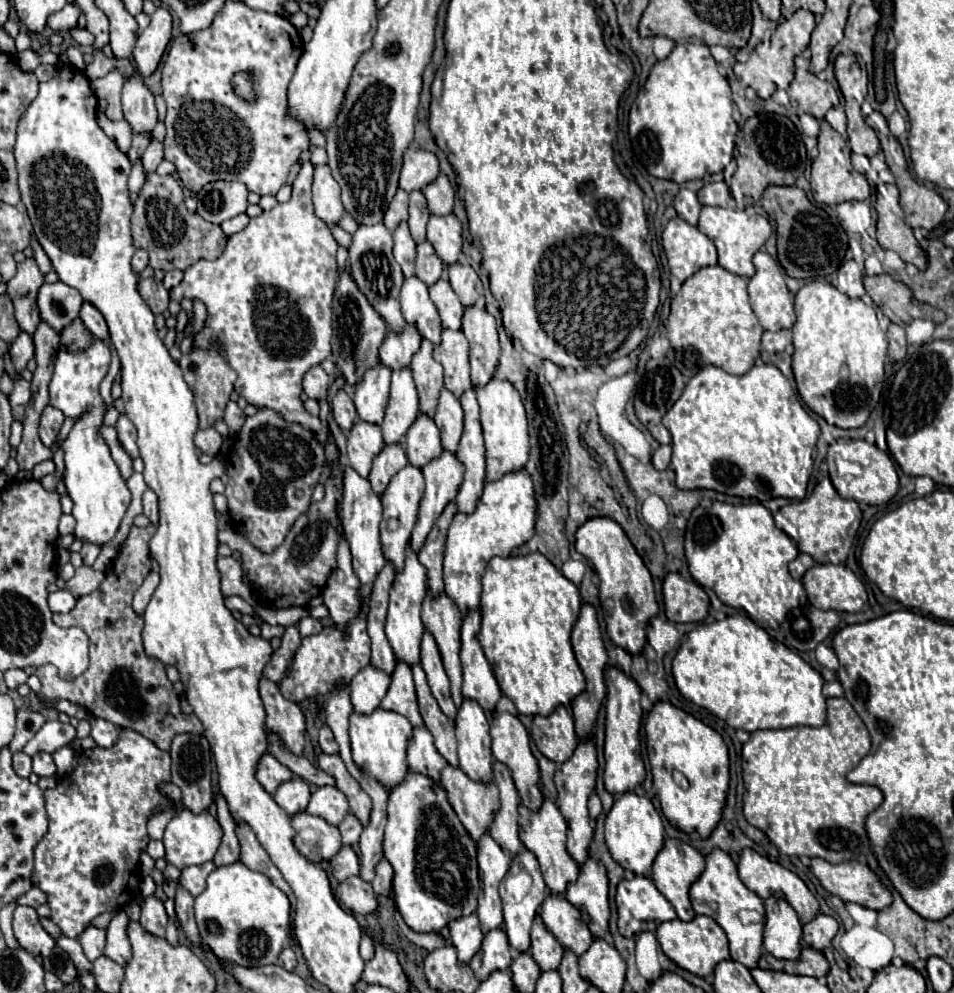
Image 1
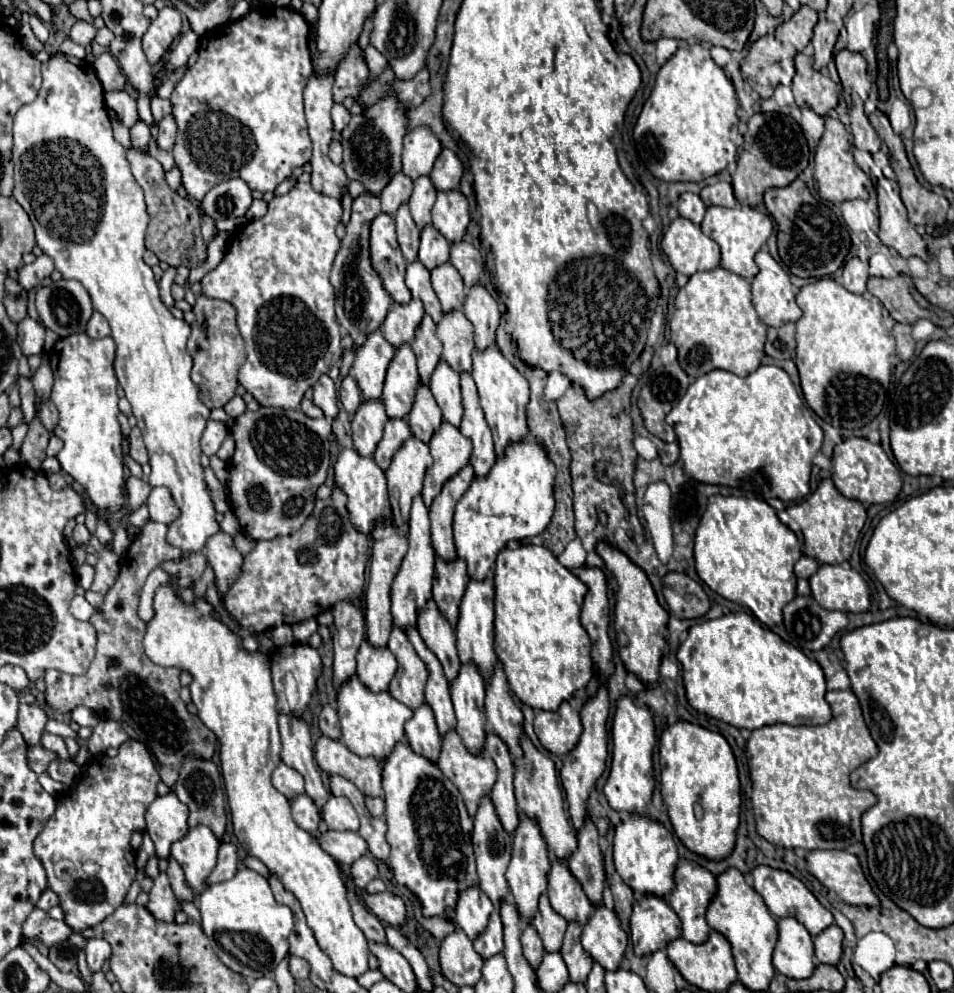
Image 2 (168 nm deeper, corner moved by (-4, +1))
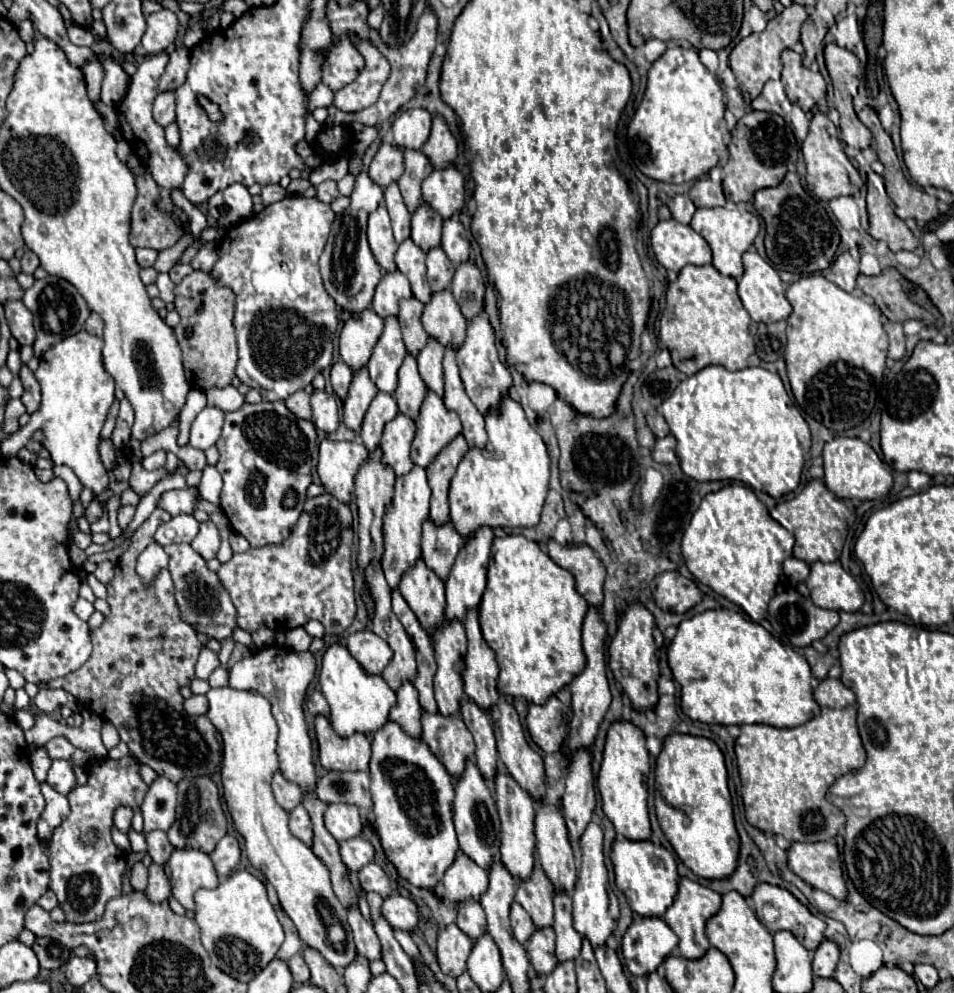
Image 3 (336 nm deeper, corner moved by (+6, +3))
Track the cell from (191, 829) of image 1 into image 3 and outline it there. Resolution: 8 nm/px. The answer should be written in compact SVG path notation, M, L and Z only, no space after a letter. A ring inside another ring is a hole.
M174 849L168 865L172 895L184 909L194 909L192 895L200 887L212 889L214 885L218 885L218 875L214 871L210 857L198 849Z

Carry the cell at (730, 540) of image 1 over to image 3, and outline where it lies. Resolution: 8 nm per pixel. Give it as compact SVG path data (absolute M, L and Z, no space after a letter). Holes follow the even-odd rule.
M728 485L716 493L708 493L698 511L694 513L684 539L682 539L682 555L686 559L686 567L690 573L718 595L736 603L752 621L760 623L768 615L768 603L777 594L776 587L782 574L782 563L792 555L794 535L788 533L778 521L774 521L766 509L766 505L754 495L750 487L744 485Z

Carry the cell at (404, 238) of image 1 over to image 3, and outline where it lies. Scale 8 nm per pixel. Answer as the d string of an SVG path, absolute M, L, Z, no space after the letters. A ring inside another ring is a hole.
M396 183L388 185L384 189L384 199L386 199L386 209L390 213L394 239L396 239L396 243L402 243L410 237L410 213L402 201L402 195L400 195L400 189Z

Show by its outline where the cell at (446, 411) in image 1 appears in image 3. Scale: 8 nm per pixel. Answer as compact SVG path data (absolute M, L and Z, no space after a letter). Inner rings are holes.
M430 339L428 345L416 357L422 381L438 397L444 395L444 367L442 367L442 359L444 359L444 347L438 345L438 341L434 341L434 339Z

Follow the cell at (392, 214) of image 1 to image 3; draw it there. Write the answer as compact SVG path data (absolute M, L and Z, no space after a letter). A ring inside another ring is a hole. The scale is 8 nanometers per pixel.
M380 145L368 175L370 179L380 185L382 189L386 189L390 183L398 181L400 175L404 173L404 159L402 159L402 151L398 147L392 145Z

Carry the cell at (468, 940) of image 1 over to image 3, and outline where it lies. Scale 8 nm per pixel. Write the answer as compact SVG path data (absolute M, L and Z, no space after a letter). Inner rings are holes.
M460 851L454 865L446 871L442 883L446 887L446 897L452 905L458 905L466 899L480 901L480 895L486 893L488 871L474 865L474 861L470 861L470 857Z

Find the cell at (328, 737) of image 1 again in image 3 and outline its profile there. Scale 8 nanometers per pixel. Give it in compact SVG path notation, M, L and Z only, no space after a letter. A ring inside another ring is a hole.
M316 689L310 697L308 697L308 701L306 701L306 709L308 709L308 713L310 715L322 715L322 717L328 717L330 715L330 707L328 707L328 701L324 699L324 695Z

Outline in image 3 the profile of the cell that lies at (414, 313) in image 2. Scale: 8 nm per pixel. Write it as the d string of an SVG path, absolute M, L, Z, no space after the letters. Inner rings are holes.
M388 273L382 277L382 281L378 283L376 295L372 299L372 309L382 317L396 317L398 309L400 309L400 301L402 299L410 299L412 291L410 291L410 283L408 279L400 273Z

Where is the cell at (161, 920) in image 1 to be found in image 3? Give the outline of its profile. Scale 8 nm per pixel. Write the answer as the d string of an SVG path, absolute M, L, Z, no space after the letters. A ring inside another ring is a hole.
M154 863L150 865L150 879L144 893L152 903L164 903L170 897L170 883L166 879L164 867L154 865Z

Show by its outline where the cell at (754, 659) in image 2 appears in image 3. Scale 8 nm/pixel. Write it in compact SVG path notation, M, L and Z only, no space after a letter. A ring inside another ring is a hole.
M732 609L704 611L678 625L678 633L668 647L668 663L680 683L682 711L702 723L746 725L766 723L772 727L796 727L820 715L820 705L812 697L812 673L808 661L794 649L772 637L762 625Z

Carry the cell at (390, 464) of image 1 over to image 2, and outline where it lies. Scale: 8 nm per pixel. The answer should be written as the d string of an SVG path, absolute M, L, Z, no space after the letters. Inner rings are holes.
M388 419L384 425L384 435L374 451L374 461L386 471L398 447L410 437L410 427L406 419Z

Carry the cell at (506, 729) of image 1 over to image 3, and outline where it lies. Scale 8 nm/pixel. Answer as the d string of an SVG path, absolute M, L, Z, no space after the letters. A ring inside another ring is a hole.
M470 611L464 621L466 637L468 637L468 651L466 651L466 669L462 673L464 693L470 701L474 701L484 711L490 711L500 695L496 691L498 679L498 663L494 659L494 651L486 645L480 627L478 627L478 613Z

